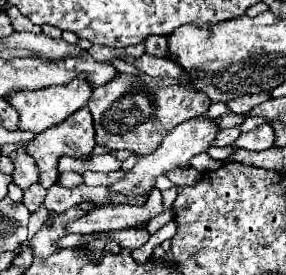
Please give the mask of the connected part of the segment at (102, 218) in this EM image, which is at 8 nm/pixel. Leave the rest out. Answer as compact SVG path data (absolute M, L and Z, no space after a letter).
M152 189L144 207L130 205L110 205L110 207L94 207L88 209L82 217L66 223L66 231L70 233L98 233L98 231L116 231L138 227L140 223L148 223L152 217L162 213L162 193Z

